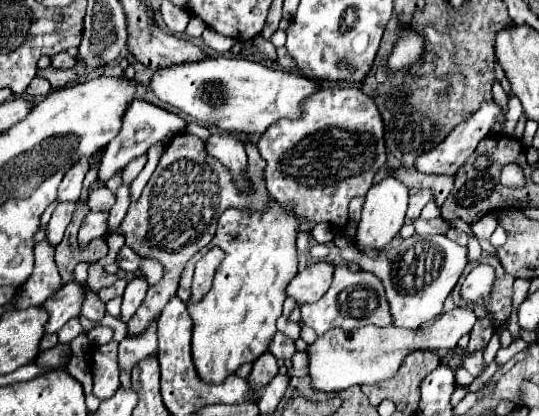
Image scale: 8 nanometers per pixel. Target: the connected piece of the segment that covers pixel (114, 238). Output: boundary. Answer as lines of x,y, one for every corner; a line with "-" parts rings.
106,233
103,238
107,239
108,253
105,257
98,261
98,263
103,267
113,264
118,251
125,245
125,238
122,234
112,234
108,238
107,237

